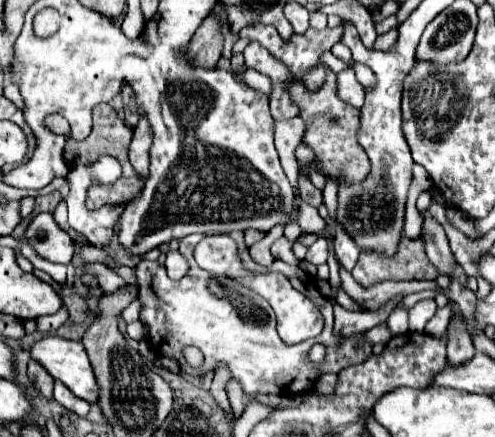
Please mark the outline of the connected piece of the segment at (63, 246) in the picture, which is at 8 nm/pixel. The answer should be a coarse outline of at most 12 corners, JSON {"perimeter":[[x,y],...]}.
{"perimeter":[[50,213],[28,225],[24,241],[44,259],[70,263],[74,241]]}

